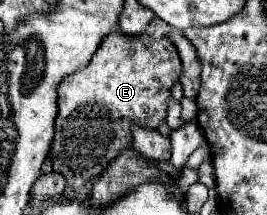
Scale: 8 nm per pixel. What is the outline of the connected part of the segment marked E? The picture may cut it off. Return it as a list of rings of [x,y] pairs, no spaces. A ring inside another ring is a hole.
[[[153,18],[147,26],[145,34],[125,36],[121,32],[113,32],[103,38],[101,46],[89,60],[89,64],[71,76],[67,76],[59,86],[59,114],[55,120],[55,140],[51,144],[53,170],[61,172],[71,188],[79,188],[85,182],[95,180],[105,166],[123,150],[129,148],[131,124],[141,124],[147,128],[157,128],[167,114],[167,98],[171,96],[171,86],[181,76],[181,60],[177,48],[167,40],[169,24],[161,18]]]

